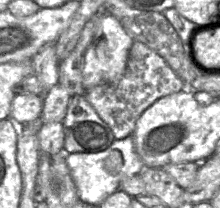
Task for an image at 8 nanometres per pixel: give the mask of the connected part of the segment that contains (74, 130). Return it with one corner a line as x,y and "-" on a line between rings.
85,94
71,97
62,124
64,149
69,153
100,152
115,140
111,128
98,115

